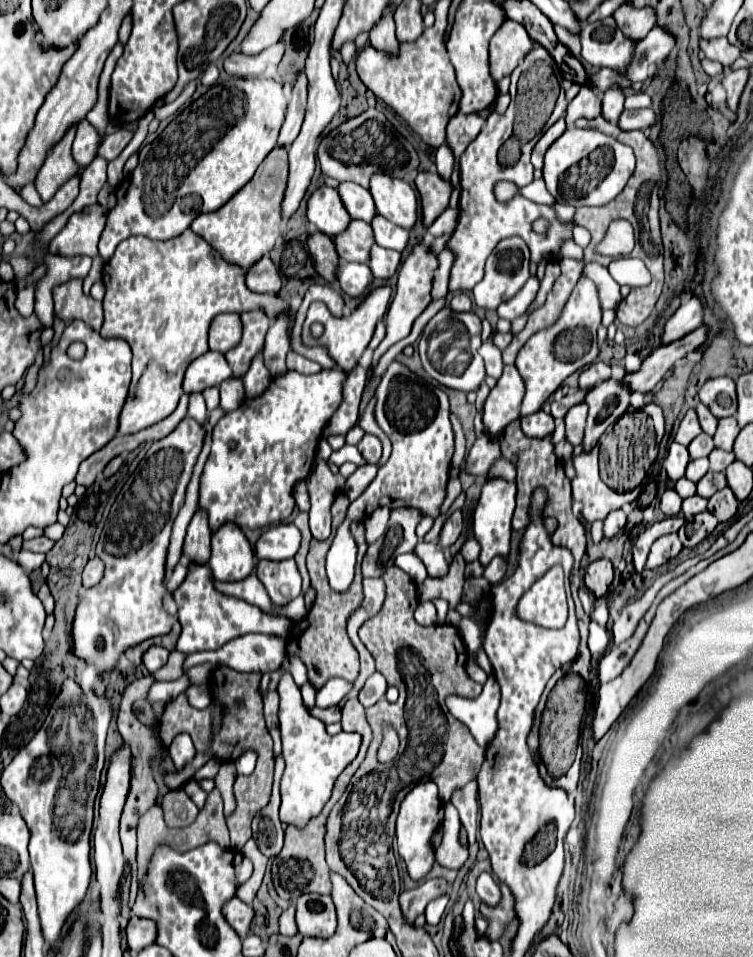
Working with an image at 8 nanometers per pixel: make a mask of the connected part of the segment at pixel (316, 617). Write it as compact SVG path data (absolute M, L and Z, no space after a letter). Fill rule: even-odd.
M341 492L335 498L332 507L332 533L325 541L318 541L314 538L310 542L309 551L306 557L306 566L310 576L311 588L315 590L315 604L309 610L309 614L297 622L287 638L287 652L297 654L305 666L307 666L307 676L309 682L319 690L329 678L345 678L348 682L353 682L359 672L359 654L355 646L351 644L347 632L345 632L345 620L349 618L349 614L359 606L359 602L363 600L363 592L361 592L361 574L359 574L359 564L357 564L357 572L355 572L355 580L351 584L351 588L347 592L334 592L329 586L327 578L325 562L327 552L332 544L338 525L340 525L346 516L349 500L345 496L345 492Z

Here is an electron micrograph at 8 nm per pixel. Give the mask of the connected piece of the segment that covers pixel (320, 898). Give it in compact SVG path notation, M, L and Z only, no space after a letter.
M303 894L297 902L297 928L301 936L333 936L337 930L337 910L331 896Z

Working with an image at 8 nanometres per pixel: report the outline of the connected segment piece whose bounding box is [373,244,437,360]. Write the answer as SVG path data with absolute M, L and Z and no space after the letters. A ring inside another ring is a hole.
M419 244L415 246L415 250L409 254L409 258L401 264L401 270L399 270L399 282L397 282L397 292L395 292L395 298L389 306L389 312L387 312L387 336L385 340L379 344L379 348L375 350L375 358L381 358L395 342L403 340L409 336L411 332L411 326L415 322L415 318L429 306L429 292L431 292L431 278L433 278L433 270L437 266L437 256L429 252L429 248L425 244Z

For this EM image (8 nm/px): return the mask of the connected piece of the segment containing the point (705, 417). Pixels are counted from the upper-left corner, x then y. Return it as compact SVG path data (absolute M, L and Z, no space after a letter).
M697 404L697 414L699 414L699 422L705 434L713 436L717 430L717 418L711 414L711 410L705 404Z

